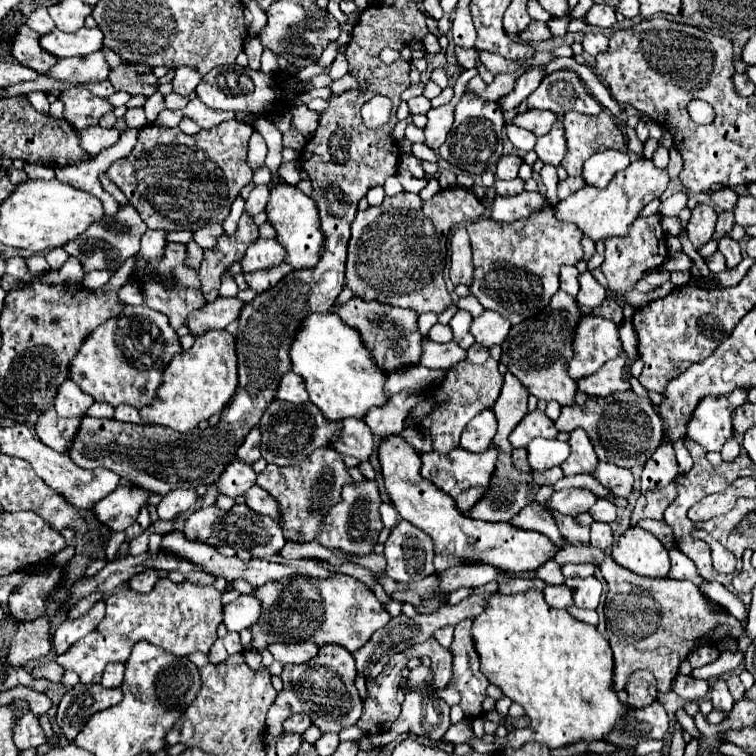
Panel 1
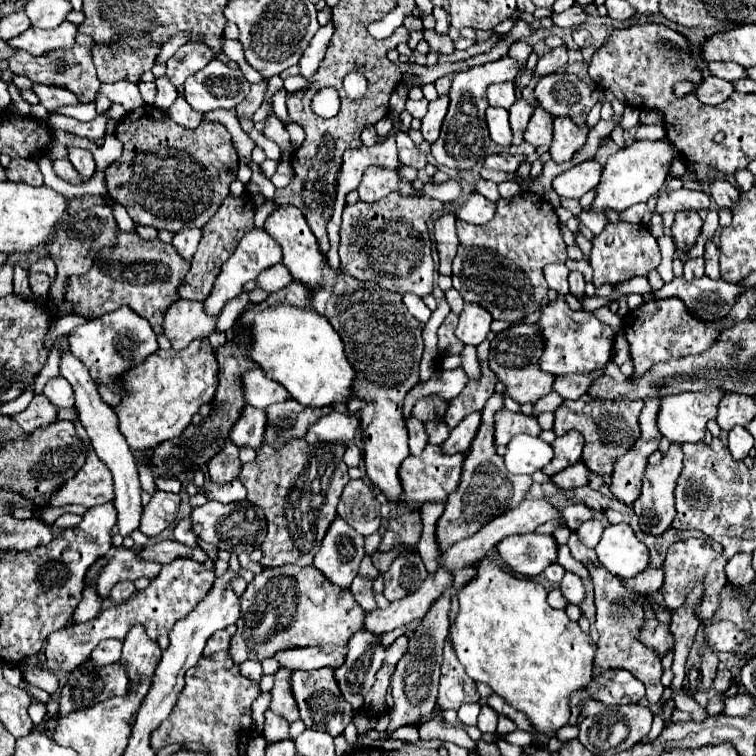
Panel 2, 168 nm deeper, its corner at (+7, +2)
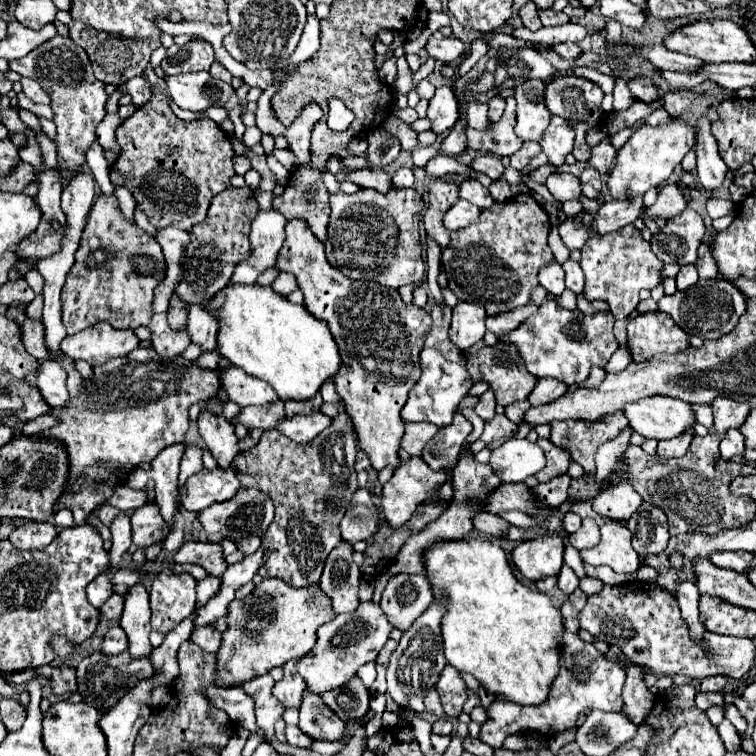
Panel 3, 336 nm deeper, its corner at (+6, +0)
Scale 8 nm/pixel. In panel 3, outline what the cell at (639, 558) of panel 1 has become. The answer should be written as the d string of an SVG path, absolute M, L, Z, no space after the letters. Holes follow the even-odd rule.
M606 521L600 531L600 543L592 549L580 551L582 559L590 565L608 565L616 573L636 573L640 567L640 557L632 547L632 533L628 527Z

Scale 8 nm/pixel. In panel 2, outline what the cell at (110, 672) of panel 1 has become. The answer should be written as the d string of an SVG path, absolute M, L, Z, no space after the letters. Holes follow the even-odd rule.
M107 639L103 643L99 643L99 647L95 647L95 651L91 653L91 659L99 665L111 665L115 661L119 661L121 657L121 645L119 641L115 639Z

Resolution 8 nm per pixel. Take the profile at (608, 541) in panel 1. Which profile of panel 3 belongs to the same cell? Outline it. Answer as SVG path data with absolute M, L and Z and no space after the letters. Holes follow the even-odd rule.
M582 519L582 527L570 535L570 543L582 551L582 549L590 549L596 543L600 543L600 527L596 525L594 519Z

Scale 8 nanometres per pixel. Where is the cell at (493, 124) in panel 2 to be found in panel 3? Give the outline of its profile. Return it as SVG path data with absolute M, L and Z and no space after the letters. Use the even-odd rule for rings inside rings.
M470 103L468 105L468 125L478 131L492 129L492 121L488 119L488 105L486 103Z

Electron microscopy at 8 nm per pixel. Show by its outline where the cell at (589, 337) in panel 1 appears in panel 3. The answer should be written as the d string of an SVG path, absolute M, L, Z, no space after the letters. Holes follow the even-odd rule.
M546 299L538 313L526 319L510 335L502 337L506 343L514 343L526 363L526 369L536 377L554 377L566 385L584 383L594 365L604 367L612 353L618 349L618 341L612 335L612 313L582 315L560 307L554 299Z

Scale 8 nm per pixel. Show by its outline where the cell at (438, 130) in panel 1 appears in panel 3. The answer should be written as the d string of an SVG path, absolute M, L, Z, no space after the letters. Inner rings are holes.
M450 87L436 89L436 95L428 105L428 119L436 135L442 135L454 125L454 121L458 119L458 99Z

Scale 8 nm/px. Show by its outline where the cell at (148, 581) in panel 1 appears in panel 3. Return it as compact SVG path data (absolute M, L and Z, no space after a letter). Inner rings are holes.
M114 593L102 607L100 611L108 617L108 619L118 619L122 615L122 609L124 609L124 595L118 595Z

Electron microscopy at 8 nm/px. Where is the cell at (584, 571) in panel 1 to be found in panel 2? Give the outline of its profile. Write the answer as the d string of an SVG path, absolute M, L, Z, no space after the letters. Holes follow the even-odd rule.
M553 563L553 567L545 569L545 577L547 577L547 581L551 585L559 585L559 581L563 579L563 575L565 575L565 569L559 563Z

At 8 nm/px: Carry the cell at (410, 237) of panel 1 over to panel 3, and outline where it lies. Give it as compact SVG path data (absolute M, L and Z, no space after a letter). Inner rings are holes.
M360 189L352 195L330 197L330 225L326 239L326 257L350 279L380 275L380 283L392 289L410 285L420 287L426 277L422 259L422 243L418 219L424 209L422 195L414 189L396 189L378 193L376 189Z

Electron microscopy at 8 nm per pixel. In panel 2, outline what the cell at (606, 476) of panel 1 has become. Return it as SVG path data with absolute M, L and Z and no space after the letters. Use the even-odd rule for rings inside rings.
M575 463L571 467L567 467L565 471L559 471L551 477L551 483L555 483L561 489L575 489L575 487L583 487L587 485L587 475L591 471L587 471L587 467L583 467L583 463Z

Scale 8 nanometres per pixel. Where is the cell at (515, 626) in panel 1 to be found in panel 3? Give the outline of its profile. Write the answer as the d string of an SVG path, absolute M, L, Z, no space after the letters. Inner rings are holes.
M474 537L462 541L444 541L432 545L424 557L434 597L440 597L444 593L450 599L448 613L442 619L446 661L460 673L474 675L482 683L482 687L496 697L504 697L518 705L542 705L548 699L552 679L556 679L556 673L560 673L564 635L560 611L552 605L550 597L516 581L506 553L498 541Z

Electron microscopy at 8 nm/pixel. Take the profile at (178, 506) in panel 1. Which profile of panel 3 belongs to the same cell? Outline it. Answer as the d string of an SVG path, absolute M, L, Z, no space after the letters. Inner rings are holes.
M154 503L136 509L130 519L136 547L148 547L160 543L168 535L168 529L164 529L164 519L160 517L160 509L156 509Z

